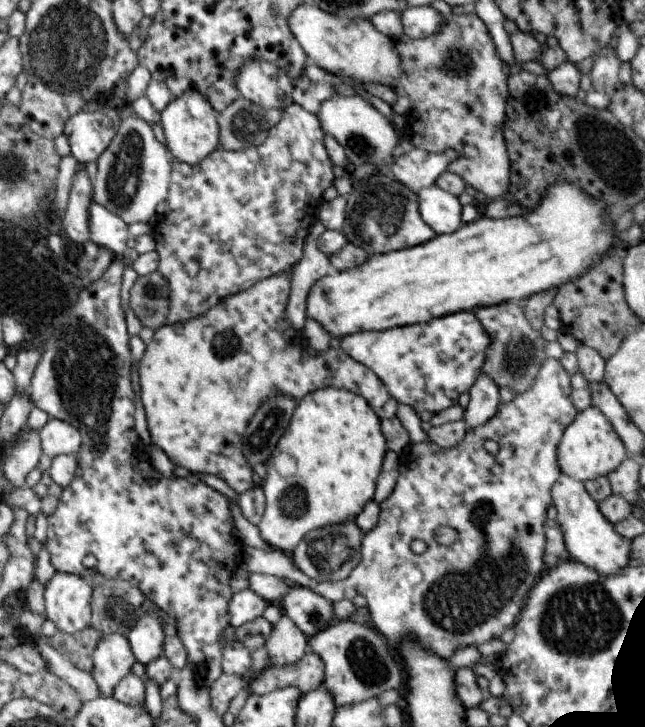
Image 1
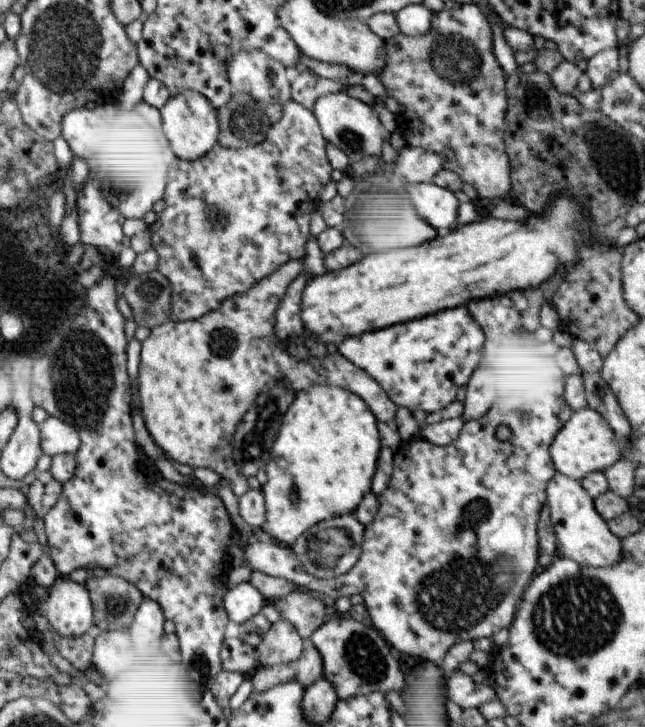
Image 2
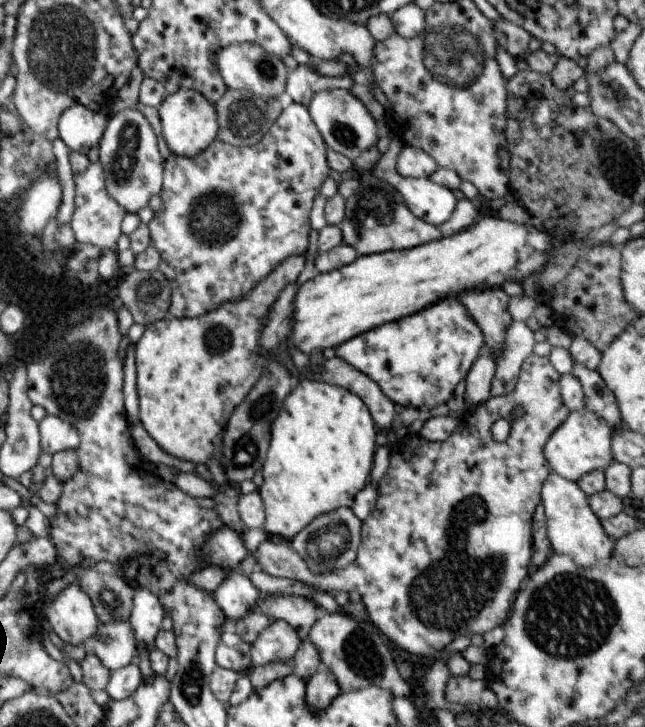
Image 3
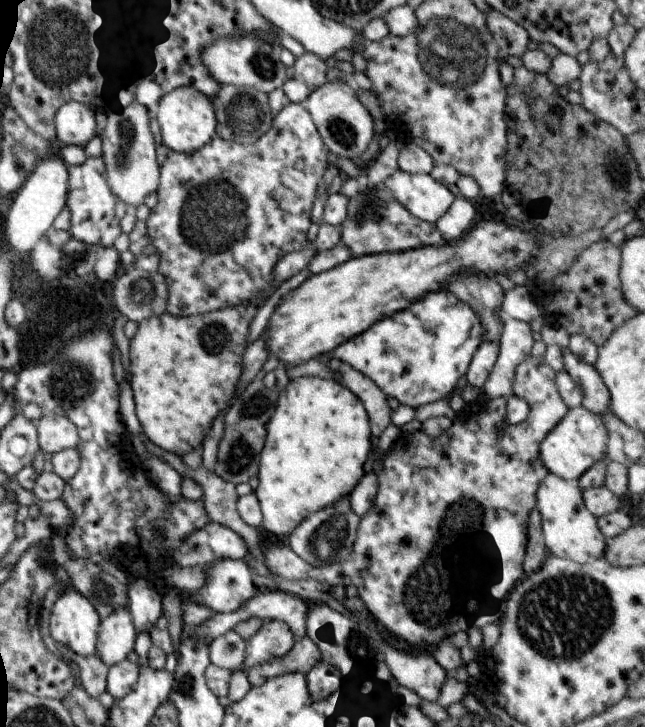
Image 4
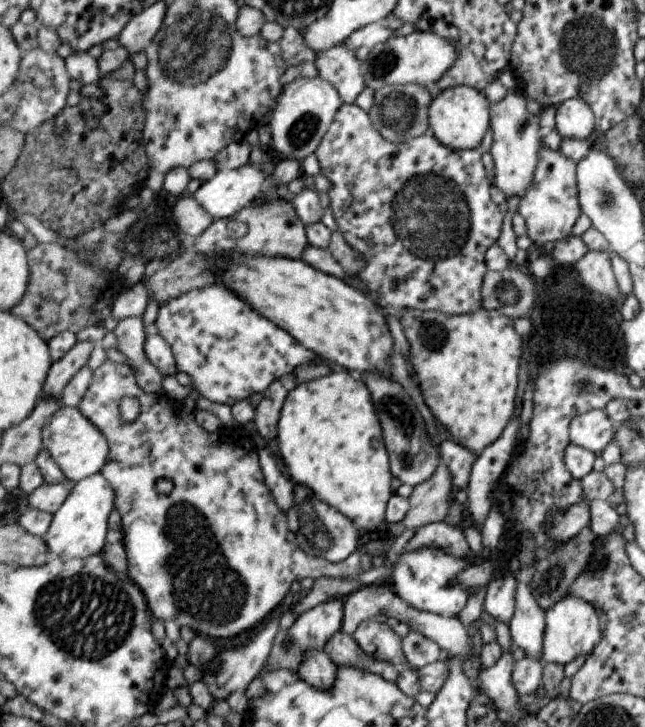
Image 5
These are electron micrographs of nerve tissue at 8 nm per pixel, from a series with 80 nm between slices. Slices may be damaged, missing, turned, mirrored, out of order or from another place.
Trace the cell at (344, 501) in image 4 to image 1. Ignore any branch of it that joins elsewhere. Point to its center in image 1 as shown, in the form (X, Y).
(331, 554)

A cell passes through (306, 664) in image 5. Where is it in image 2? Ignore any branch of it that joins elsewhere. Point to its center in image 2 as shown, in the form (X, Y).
(319, 701)

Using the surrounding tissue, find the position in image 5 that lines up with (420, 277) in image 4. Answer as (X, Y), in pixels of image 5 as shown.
(224, 277)

